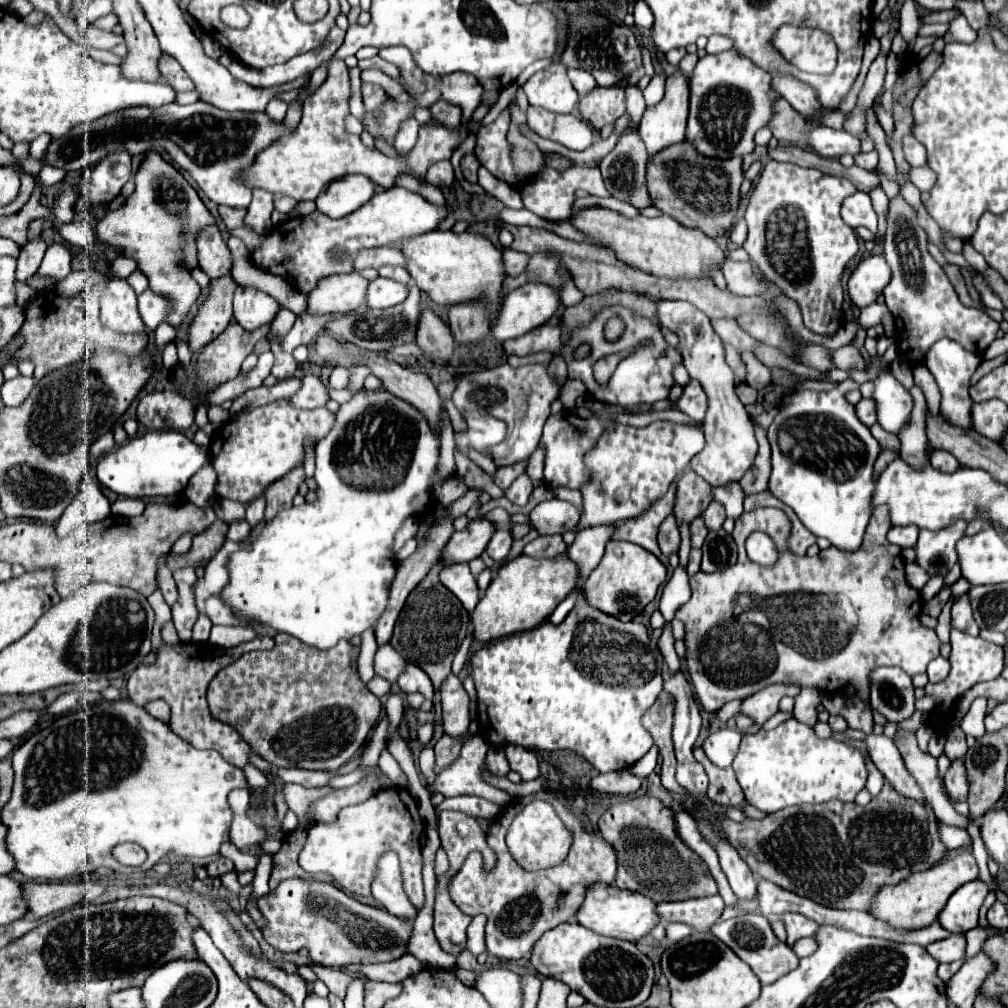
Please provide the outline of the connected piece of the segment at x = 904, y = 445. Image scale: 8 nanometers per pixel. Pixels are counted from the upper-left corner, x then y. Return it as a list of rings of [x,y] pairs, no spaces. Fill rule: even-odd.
[[[913,387],[911,397],[915,401],[909,425],[899,433],[901,439],[901,457],[915,467],[921,467],[927,461],[925,447],[927,447],[927,435],[925,435],[925,415],[927,415],[927,403],[925,395],[919,387]]]

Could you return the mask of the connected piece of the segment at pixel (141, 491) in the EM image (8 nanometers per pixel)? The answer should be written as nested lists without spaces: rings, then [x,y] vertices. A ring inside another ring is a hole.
[[[149,431],[127,439],[123,445],[107,453],[97,465],[97,479],[117,495],[135,499],[171,497],[181,493],[191,475],[203,467],[203,447],[195,445],[181,431]]]

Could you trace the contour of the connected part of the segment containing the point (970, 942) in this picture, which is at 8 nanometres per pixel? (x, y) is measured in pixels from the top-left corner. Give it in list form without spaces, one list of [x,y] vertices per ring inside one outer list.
[[[977,925],[977,927],[971,929],[971,931],[967,931],[967,933],[965,933],[965,937],[967,937],[967,955],[965,955],[965,959],[971,959],[971,955],[979,953],[979,951],[983,949],[983,943],[985,943],[991,935],[997,935],[997,933],[999,933],[999,929],[995,929],[995,927],[985,929],[985,927],[981,927],[981,925]]]

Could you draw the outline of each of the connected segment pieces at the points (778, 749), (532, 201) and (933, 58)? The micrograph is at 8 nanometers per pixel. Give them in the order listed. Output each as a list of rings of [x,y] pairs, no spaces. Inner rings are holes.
[[[787,719],[771,731],[759,729],[753,735],[743,735],[733,771],[747,803],[763,813],[775,813],[801,803],[825,803],[829,799],[853,801],[867,781],[863,753],[835,739],[819,739],[809,725],[797,719]]]
[[[573,165],[565,171],[545,167],[533,181],[529,181],[527,185],[521,187],[521,195],[523,195],[523,205],[529,211],[533,211],[535,215],[539,215],[543,219],[549,219],[549,221],[557,221],[557,219],[563,221],[563,219],[571,217],[573,203],[575,203],[575,191],[579,191],[579,189],[589,191],[591,195],[597,197],[611,197],[599,169],[589,169],[589,167],[579,167],[579,165]]]
[[[931,51],[931,53],[919,63],[919,69],[921,69],[921,83],[925,83],[925,81],[933,75],[933,71],[941,65],[941,61],[943,61],[943,53]]]

